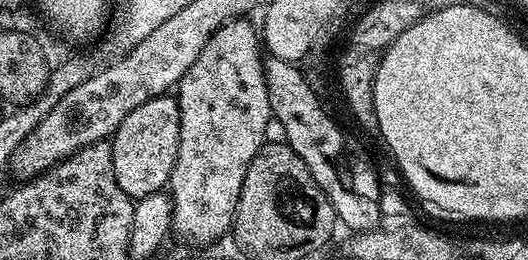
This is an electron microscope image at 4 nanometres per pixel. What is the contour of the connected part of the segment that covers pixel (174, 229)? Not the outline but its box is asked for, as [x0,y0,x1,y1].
[169,18,272,244]

